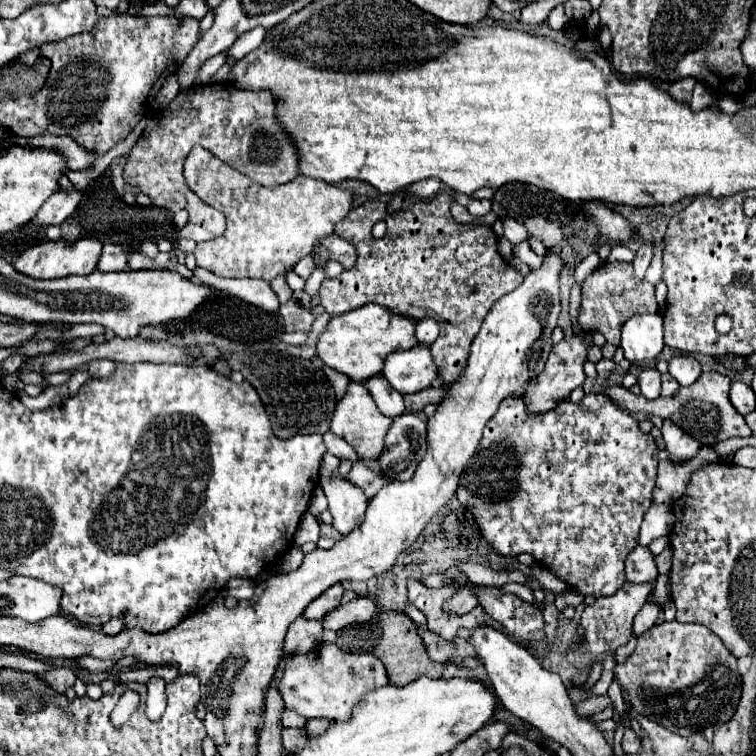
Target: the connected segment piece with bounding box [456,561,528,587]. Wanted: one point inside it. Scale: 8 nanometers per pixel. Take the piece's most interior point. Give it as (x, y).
(480, 574)

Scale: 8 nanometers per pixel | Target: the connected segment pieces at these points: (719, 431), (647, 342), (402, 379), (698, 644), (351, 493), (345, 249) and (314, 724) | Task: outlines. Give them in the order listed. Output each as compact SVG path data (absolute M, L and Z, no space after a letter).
M706 371L700 375L700 379L690 387L680 387L676 395L672 397L658 397L658 399L646 399L642 395L634 395L622 385L614 385L606 389L604 393L610 395L622 409L626 409L632 415L656 415L660 419L674 421L682 431L686 431L690 437L694 437L700 445L714 445L718 441L730 439L730 437L750 437L750 427L746 425L744 417L734 409L730 403L730 377L722 375L718 371Z
M634 315L622 325L622 343L624 357L628 361L654 359L664 347L662 333L662 315Z
M418 343L412 349L390 353L382 373L398 393L416 393L432 385L438 377L438 367L432 359L430 345Z
M662 623L638 637L638 645L624 663L616 663L614 677L620 689L626 693L632 709L642 713L650 721L656 721L676 735L690 735L704 731L708 725L728 723L738 707L742 695L742 675L738 671L738 659L724 647L724 643L704 625L690 623Z
M340 477L320 479L320 487L328 497L328 509L334 517L332 525L336 531L340 531L342 535L348 535L364 521L368 499L360 487Z
M332 233L332 235L324 237L324 239L320 239L318 245L324 247L324 249L328 251L330 259L332 259L332 261L338 261L344 269L352 269L352 267L354 267L354 263L356 263L356 251L354 251L354 247L352 247L348 241L338 239L338 237Z
M308 719L306 731L308 731L308 737L318 737L318 735L324 733L328 727L330 727L330 721L326 721L326 719Z

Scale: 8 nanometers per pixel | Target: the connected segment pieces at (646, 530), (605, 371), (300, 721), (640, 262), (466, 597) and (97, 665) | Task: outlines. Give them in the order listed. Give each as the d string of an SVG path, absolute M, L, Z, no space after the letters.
M652 505L642 521L638 543L640 545L650 545L654 539L668 535L674 525L674 513L670 505Z
M606 359L598 361L598 363L596 363L598 377L600 377L602 381L608 381L608 379L610 379L610 375L614 373L614 367L616 367L616 363L614 363L614 361L606 361Z
M286 709L284 713L282 713L282 725L284 727L304 727L306 725L306 717L302 717L302 715L298 715L296 711L290 711L290 709Z
M646 243L642 245L638 251L636 251L636 257L632 261L632 267L634 267L634 279L642 281L644 275L646 275L646 269L650 265L650 259L652 259L652 245Z
M466 587L460 593L456 593L456 597L452 597L450 601L446 601L442 609L452 611L456 615L464 615L464 613L472 611L476 605L478 605L478 595L474 593L472 587Z
M84 656L77 659L79 667L89 672L105 672L111 668L117 661L100 660L90 656Z

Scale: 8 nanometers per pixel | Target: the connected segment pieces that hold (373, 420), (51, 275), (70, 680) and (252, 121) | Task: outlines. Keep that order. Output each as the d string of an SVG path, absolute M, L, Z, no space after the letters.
M350 381L344 397L338 399L336 403L336 411L330 421L330 433L342 437L348 445L352 445L360 457L378 459L378 455L382 453L382 443L384 443L386 429L390 427L390 421L392 419L382 415L380 409L374 405L374 399L370 397L368 389L362 383Z
M64 239L40 243L36 247L26 249L20 257L16 257L14 267L20 273L26 273L34 279L56 279L56 277L68 277L68 275L88 275L94 271L98 257L102 251L102 243L96 239L78 239L74 243L68 243Z
M70 665L52 667L48 673L44 673L44 675L40 675L40 677L42 677L46 683L50 683L58 693L64 693L66 687L74 685L74 679L76 679L76 675L74 675L74 671L72 671Z
M228 81L194 85L194 89L178 93L168 109L158 111L148 121L124 165L124 181L148 195L156 207L164 207L168 211L186 209L188 223L180 231L182 237L210 241L224 233L224 214L206 205L188 189L182 175L184 161L192 147L200 145L264 187L276 187L296 179L300 175L298 147L286 129L276 121L276 107L278 101L268 89L244 91Z

